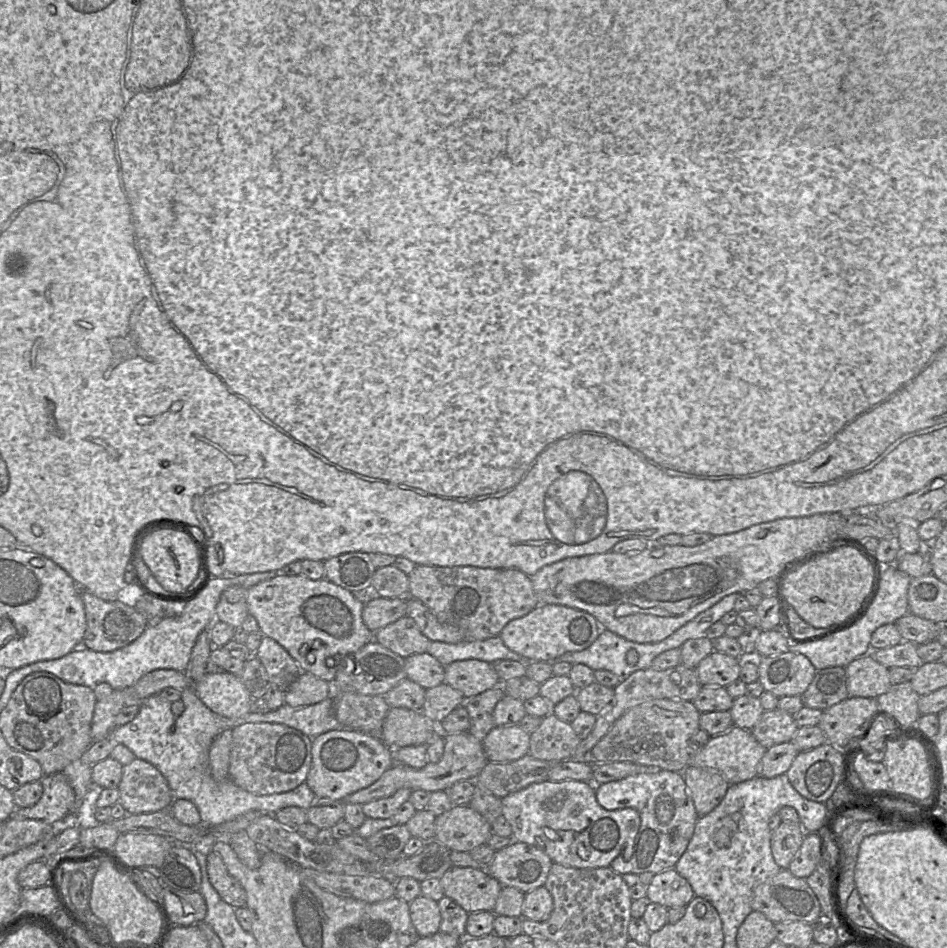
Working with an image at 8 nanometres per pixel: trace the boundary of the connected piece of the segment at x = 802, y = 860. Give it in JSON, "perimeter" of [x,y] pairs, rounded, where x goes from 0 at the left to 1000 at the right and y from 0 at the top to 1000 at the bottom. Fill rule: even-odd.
{"perimeter":[[[851,879],[845,896],[832,918],[842,926],[851,927],[867,907],[868,885],[864,879]]]}

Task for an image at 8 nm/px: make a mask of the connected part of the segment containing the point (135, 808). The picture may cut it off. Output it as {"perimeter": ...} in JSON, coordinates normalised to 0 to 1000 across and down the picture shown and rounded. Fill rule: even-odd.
{"perimeter":[[[143,800],[129,810],[126,845],[134,859],[177,854],[183,838],[172,818],[157,804]]]}

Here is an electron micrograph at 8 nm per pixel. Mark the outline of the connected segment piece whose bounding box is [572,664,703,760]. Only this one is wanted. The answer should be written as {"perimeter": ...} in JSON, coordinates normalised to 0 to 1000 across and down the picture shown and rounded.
{"perimeter":[[[722,701],[702,707],[684,705],[674,707],[647,725],[648,735],[641,748],[630,755],[629,763],[622,775],[612,782],[605,797],[605,802],[616,802],[618,795],[623,793],[630,783],[642,772],[649,761],[666,746],[687,737],[717,737],[731,739],[741,727],[734,706]]]}

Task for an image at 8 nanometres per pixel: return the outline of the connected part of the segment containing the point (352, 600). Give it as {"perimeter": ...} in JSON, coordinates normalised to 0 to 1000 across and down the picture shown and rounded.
{"perimeter":[[[294,605],[287,611],[262,620],[261,627],[263,648],[271,654],[278,671],[287,673],[301,684],[315,699],[319,709],[327,710],[350,722],[352,722],[355,713],[356,699],[347,704],[344,696],[372,691],[395,675],[396,668],[386,661],[382,653],[384,638],[375,630],[373,624],[344,610],[329,612],[319,605],[309,608]]]}

